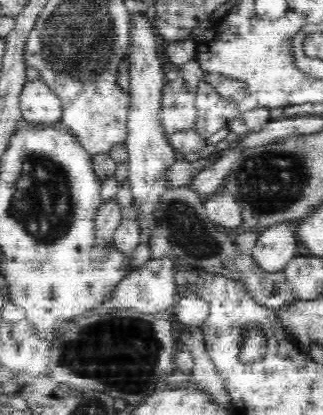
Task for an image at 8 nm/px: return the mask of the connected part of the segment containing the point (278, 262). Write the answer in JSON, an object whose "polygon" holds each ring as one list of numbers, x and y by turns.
{"polygon":[[303,218,274,223,263,230,252,254,265,270,283,270,290,259,299,255,299,229]]}

